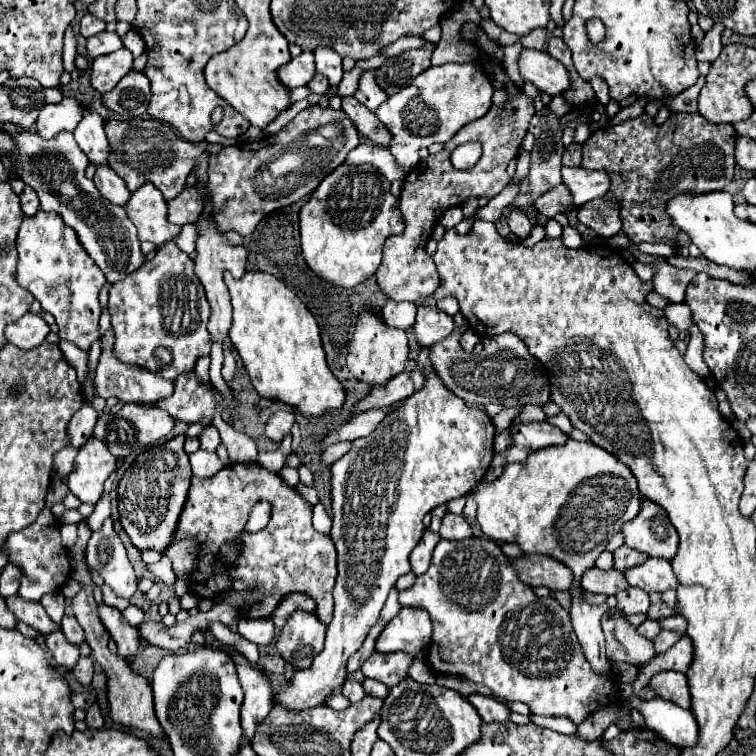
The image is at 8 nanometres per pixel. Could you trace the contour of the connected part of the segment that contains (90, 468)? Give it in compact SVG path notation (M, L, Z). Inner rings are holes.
M89 438L87 444L79 450L75 458L75 468L67 478L69 490L81 500L89 504L97 504L103 496L103 484L109 474L115 470L115 458L109 454L107 446L97 440Z

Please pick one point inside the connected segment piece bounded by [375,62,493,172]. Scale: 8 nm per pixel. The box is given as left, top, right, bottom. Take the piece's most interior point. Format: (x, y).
(440, 101)

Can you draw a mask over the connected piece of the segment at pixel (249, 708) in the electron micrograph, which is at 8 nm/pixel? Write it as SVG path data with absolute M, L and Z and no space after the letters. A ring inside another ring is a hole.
M251 664L237 666L237 676L241 682L241 688L245 692L245 700L241 706L241 726L245 730L245 738L253 738L255 728L261 720L267 718L267 714L273 708L273 688L271 680L265 672L257 670Z

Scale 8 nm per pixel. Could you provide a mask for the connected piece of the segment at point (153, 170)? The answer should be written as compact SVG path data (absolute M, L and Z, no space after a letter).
M111 120L105 124L105 132L111 144L109 168L113 168L115 174L125 180L131 192L139 190L145 182L151 182L163 192L163 198L167 202L183 190L183 184L195 166L195 158L201 156L207 146L207 142L183 142L181 138L177 138L169 124L159 120L139 120L139 126L133 126L131 122Z

